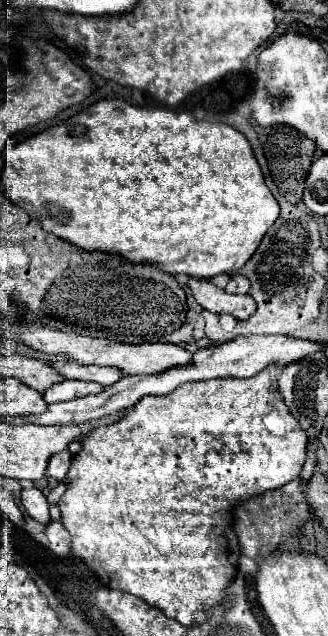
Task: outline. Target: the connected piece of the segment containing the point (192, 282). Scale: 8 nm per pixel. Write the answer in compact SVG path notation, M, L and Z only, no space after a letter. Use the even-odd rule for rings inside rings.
M190 278L188 288L192 290L196 302L214 314L230 314L236 320L248 320L248 316L256 312L256 302L250 294L246 296L228 294L222 288L210 284L208 280L198 278Z

